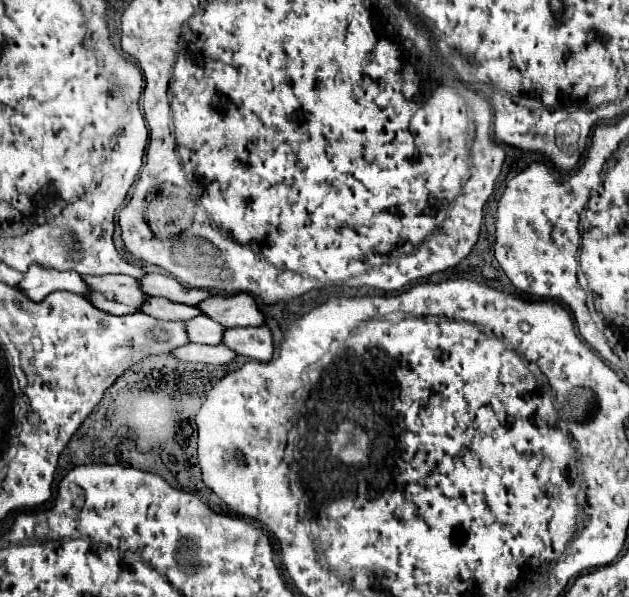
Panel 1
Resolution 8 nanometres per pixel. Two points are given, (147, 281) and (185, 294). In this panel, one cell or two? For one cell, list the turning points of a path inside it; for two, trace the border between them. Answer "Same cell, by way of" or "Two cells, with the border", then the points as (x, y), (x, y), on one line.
Same cell, by way of (166, 286)

